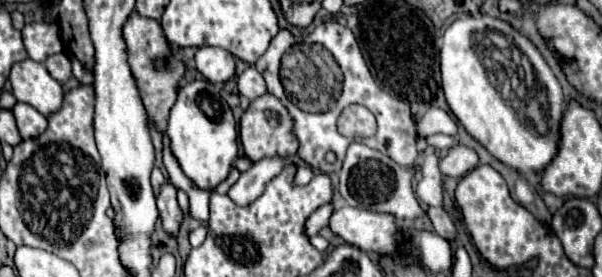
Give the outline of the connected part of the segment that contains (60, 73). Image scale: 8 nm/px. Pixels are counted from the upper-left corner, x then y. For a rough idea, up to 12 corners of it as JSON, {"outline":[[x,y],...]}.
{"outline":[[67,54],[45,60],[45,68],[57,82],[71,78],[71,60]]}

